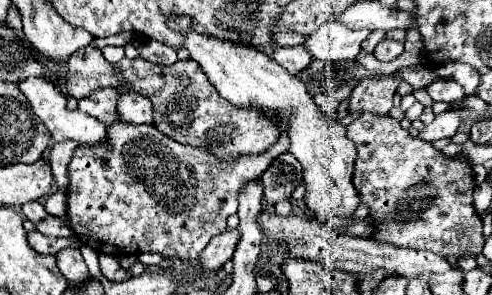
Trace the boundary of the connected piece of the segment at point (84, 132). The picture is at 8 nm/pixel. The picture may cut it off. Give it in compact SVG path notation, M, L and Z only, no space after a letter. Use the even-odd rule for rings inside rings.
M25 77L23 81L17 81L17 87L27 97L33 111L41 117L41 121L45 123L45 127L49 129L49 133L53 135L55 141L73 139L73 141L77 141L77 145L95 145L95 143L105 139L107 127L101 121L97 121L95 117L89 117L89 115L81 113L79 109L69 111L67 109L67 99L59 91L59 87L55 87L49 79L45 79L45 77Z

